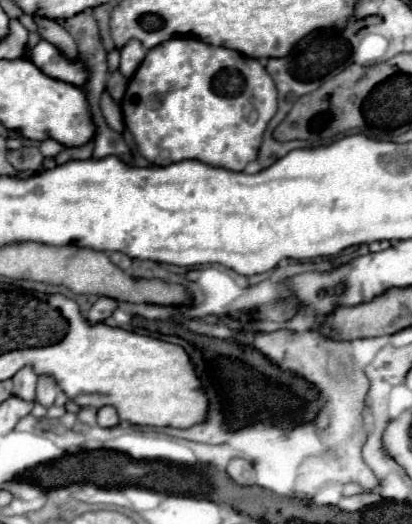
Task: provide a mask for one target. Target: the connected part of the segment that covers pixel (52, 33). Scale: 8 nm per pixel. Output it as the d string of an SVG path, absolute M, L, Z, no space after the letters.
M34 17L34 21L38 23L38 29L40 29L40 37L46 39L48 43L56 45L66 59L70 61L76 61L78 59L78 47L76 47L76 41L72 39L72 35L62 29L56 21L50 21L50 19L42 19L42 17Z

